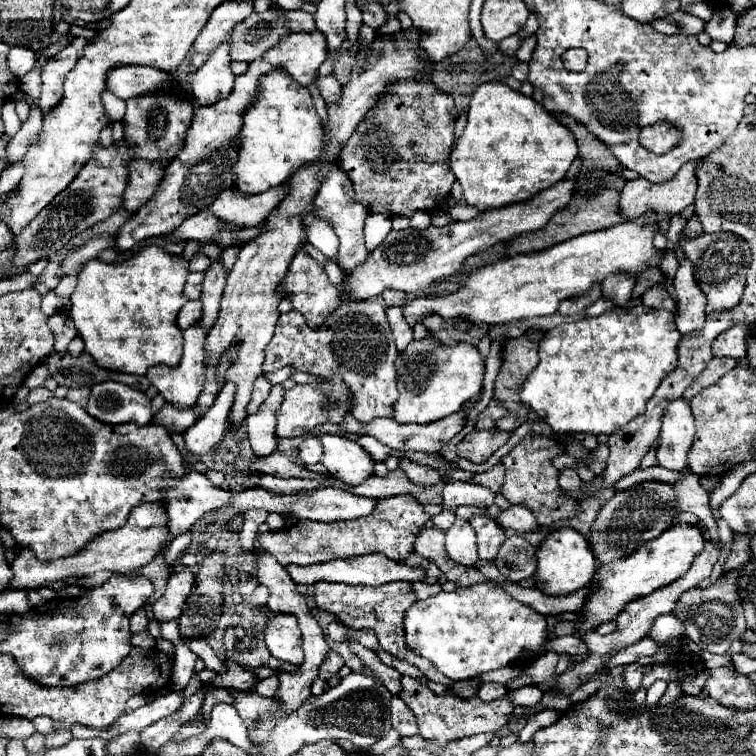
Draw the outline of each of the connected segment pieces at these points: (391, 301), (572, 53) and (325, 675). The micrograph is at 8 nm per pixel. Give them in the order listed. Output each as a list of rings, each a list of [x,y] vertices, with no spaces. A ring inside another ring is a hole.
[[[385,290],[385,294],[381,294],[385,306],[405,306],[409,302],[407,294],[401,294],[397,290]]]
[[[569,49],[562,55],[564,67],[570,71],[583,72],[587,65],[588,54],[584,49]]]
[[[329,652],[329,656],[327,656],[327,660],[321,664],[321,668],[319,668],[319,678],[323,678],[323,680],[329,680],[331,676],[335,676],[339,670],[341,670],[341,666],[343,666],[343,658],[337,654],[337,652]]]

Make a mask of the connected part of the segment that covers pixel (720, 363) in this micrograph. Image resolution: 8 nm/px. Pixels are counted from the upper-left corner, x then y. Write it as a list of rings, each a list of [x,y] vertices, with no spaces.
[[[711,358],[709,360],[709,364],[707,364],[707,368],[687,386],[687,390],[685,390],[685,398],[687,398],[687,402],[695,396],[695,394],[699,394],[699,390],[701,388],[707,388],[707,386],[711,386],[711,384],[715,384],[723,374],[727,374],[731,368],[735,368],[737,366],[737,362],[735,360],[729,360],[729,358]]]

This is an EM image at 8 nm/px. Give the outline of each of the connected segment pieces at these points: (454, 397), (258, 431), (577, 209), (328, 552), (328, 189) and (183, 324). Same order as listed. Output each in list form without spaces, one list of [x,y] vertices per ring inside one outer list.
[[[429,332],[427,338],[413,340],[397,356],[395,370],[397,370],[397,390],[399,390],[399,398],[393,404],[393,420],[399,422],[399,424],[409,424],[409,422],[429,424],[429,422],[441,420],[441,418],[457,412],[467,400],[471,400],[473,396],[481,394],[481,390],[483,390],[483,376],[485,376],[485,358],[479,352],[479,348],[473,346],[473,344],[457,342],[453,346],[447,346],[433,332]]]
[[[275,384],[271,388],[269,398],[259,406],[259,410],[247,416],[247,436],[255,456],[267,456],[277,448],[275,412],[279,410],[283,398],[285,398],[283,384]]]
[[[553,114],[553,116],[561,124],[565,124],[577,138],[581,168],[575,176],[575,190],[573,190],[573,196],[571,196],[569,204],[565,208],[557,210],[553,214],[553,218],[541,230],[535,230],[531,234],[521,234],[521,236],[513,238],[509,242],[509,248],[507,248],[509,256],[547,250],[547,248],[551,248],[559,242],[567,242],[575,236],[595,232],[595,230],[605,230],[609,226],[625,222],[625,216],[619,212],[619,196],[621,196],[621,190],[625,186],[625,178],[621,176],[623,166],[617,164],[617,160],[613,158],[613,152],[597,136],[589,134],[585,130],[585,126],[581,126],[581,122],[577,122],[573,118],[567,118],[567,114]]]
[[[393,496],[379,500],[373,514],[357,520],[339,520],[339,522],[313,522],[313,520],[299,520],[289,530],[267,532],[259,534],[261,550],[273,554],[281,566],[289,564],[317,564],[329,562],[337,558],[351,558],[359,554],[379,552],[397,562],[403,562],[409,552],[413,552],[413,542],[417,530],[425,526],[429,516],[423,512],[423,506],[413,496]]]
[[[337,166],[329,170],[327,180],[319,188],[317,198],[315,198],[315,210],[317,210],[319,218],[325,218],[325,220],[329,220],[333,224],[335,234],[341,240],[339,252],[337,252],[337,264],[341,268],[355,268],[355,266],[363,264],[365,258],[367,258],[365,240],[363,240],[363,222],[367,218],[367,212],[365,212],[365,208],[359,202],[353,202],[351,180]]]
[[[187,302],[177,316],[177,324],[181,330],[189,328],[191,324],[195,324],[201,318],[201,302]]]

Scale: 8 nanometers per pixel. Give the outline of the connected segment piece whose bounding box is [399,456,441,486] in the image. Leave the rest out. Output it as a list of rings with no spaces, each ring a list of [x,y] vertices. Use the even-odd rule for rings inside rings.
[[[405,456],[399,458],[399,468],[401,468],[401,470],[409,476],[409,480],[415,482],[415,484],[431,486],[431,484],[441,482],[441,476],[439,476],[439,472],[437,472],[435,468],[431,468],[431,466],[423,466],[423,464],[413,462],[413,460],[405,458]]]

